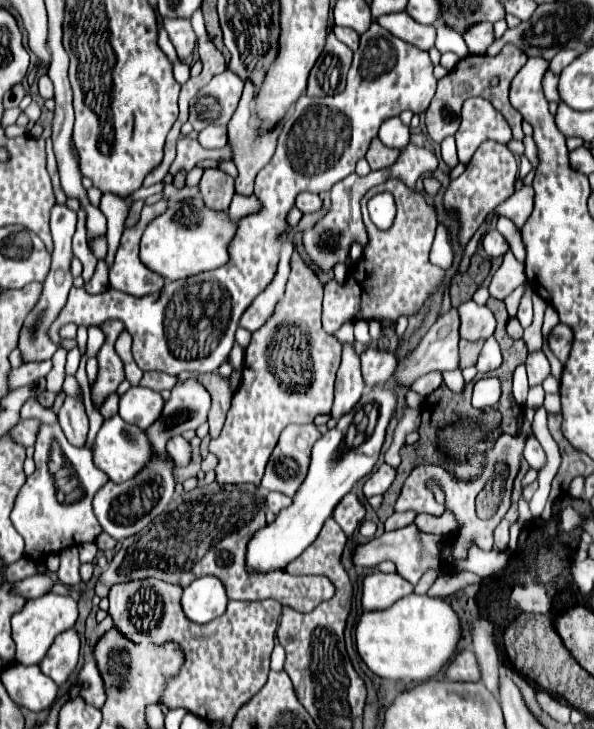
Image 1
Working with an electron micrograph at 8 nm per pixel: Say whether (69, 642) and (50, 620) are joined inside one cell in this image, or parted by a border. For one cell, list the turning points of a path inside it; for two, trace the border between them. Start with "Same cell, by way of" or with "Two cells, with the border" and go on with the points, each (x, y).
Two cells, with the border (37, 664), (46, 656), (58, 634), (74, 627)

